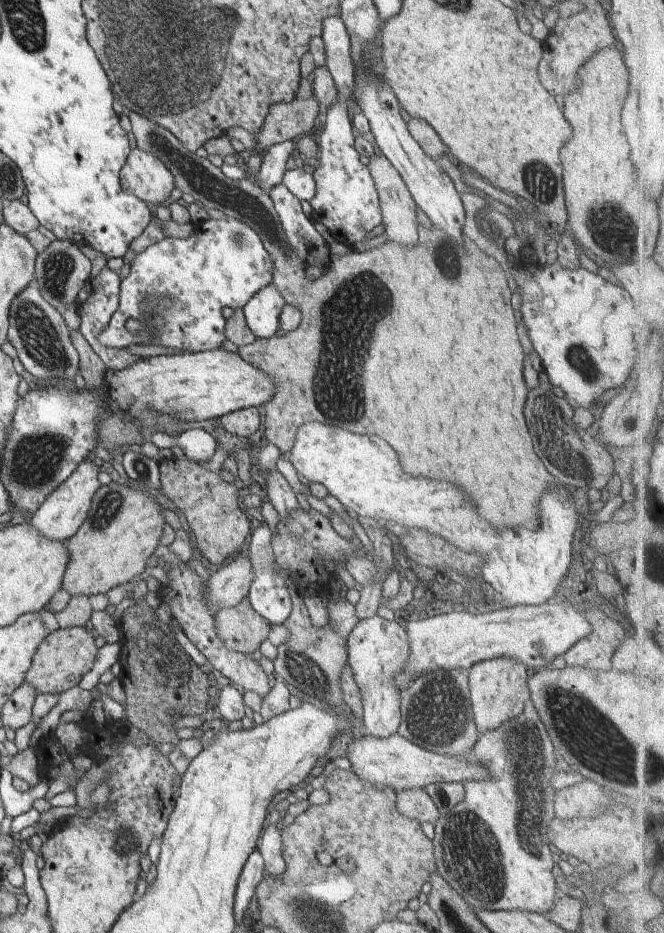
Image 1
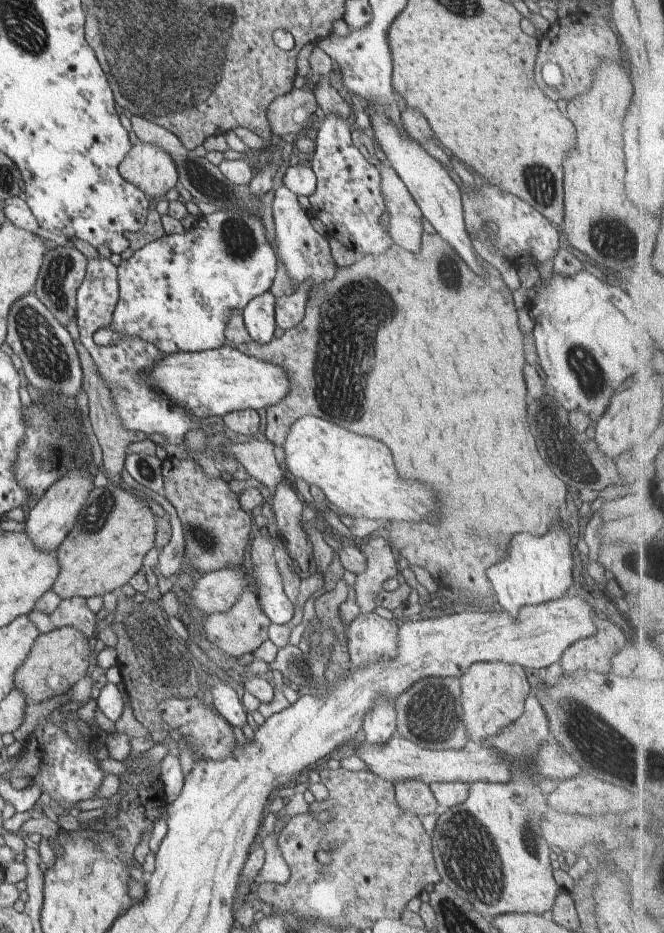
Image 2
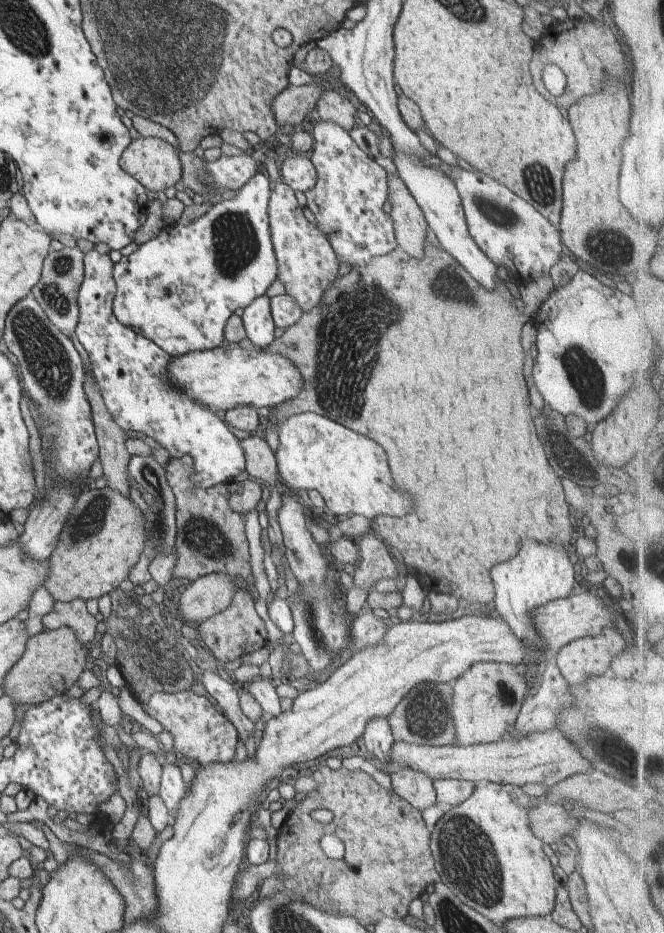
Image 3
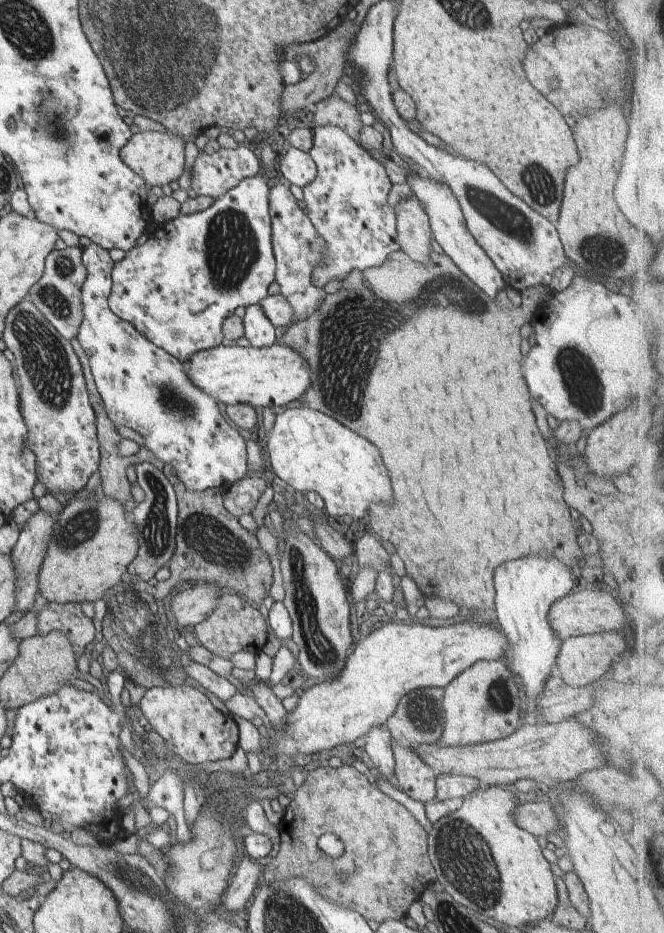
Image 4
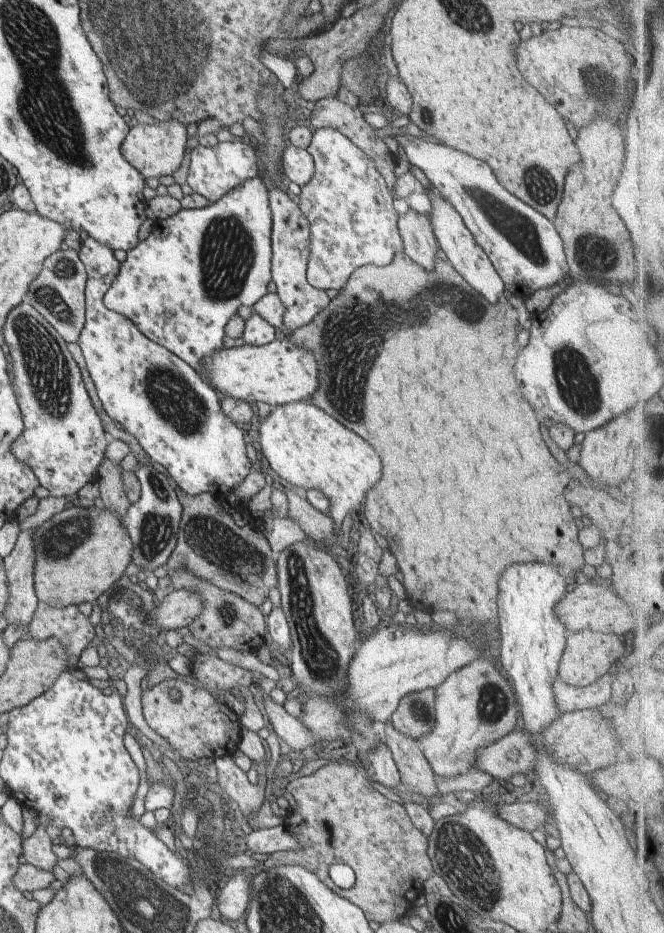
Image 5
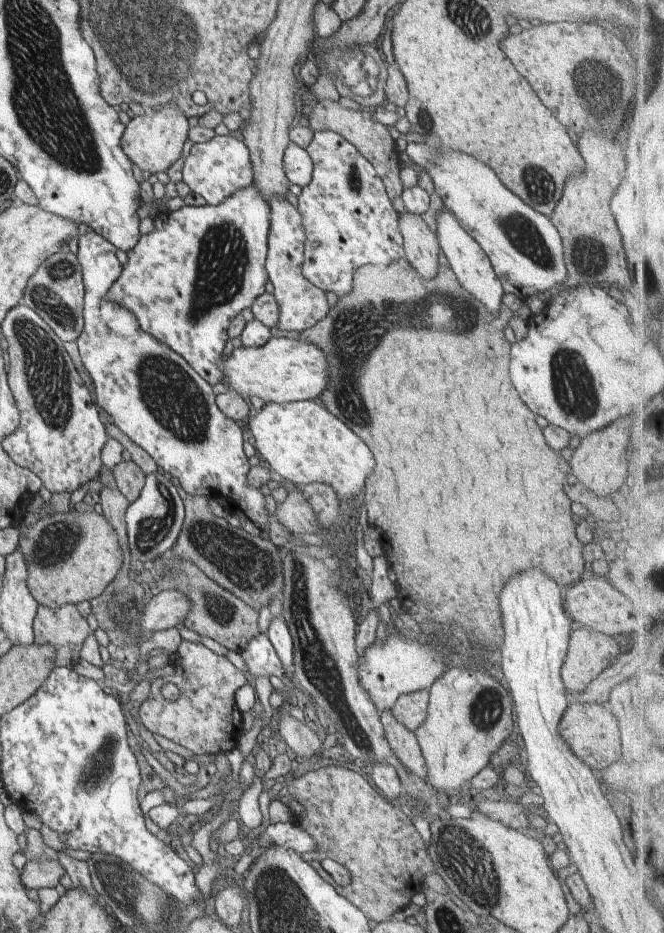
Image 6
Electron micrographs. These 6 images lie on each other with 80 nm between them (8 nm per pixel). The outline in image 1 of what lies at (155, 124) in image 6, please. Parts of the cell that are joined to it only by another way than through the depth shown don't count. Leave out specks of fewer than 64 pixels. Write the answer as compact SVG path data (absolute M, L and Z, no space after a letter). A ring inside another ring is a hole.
M134 148L120 170L124 192L138 196L146 204L164 204L176 186L166 162L150 152Z

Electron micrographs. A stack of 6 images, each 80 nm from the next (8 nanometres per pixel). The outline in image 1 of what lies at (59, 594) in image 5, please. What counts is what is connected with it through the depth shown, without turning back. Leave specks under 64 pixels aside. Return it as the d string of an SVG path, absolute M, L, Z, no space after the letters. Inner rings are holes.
M112 482L107 486L101 486L92 498L92 505L84 523L74 536L66 540L68 564L62 576L62 590L67 591L72 597L90 597L94 594L106 594L117 586L136 580L146 569L148 558L154 557L164 532L164 524L166 522L162 516L162 506L148 493L148 489L141 491L136 487L130 487L126 482Z

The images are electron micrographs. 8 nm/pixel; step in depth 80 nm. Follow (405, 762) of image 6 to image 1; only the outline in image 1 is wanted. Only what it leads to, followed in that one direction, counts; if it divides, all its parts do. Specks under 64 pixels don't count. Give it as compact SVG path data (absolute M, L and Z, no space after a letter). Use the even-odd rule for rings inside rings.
M425 788L398 792L397 810L402 816L406 816L410 820L416 820L420 825L424 822L435 825L438 818L441 817L436 804L430 799Z

